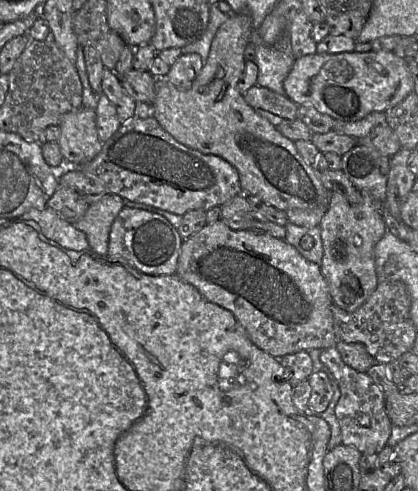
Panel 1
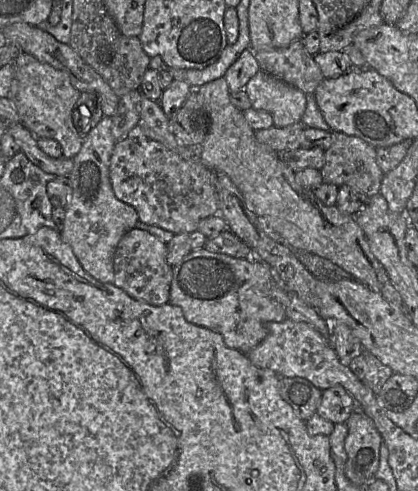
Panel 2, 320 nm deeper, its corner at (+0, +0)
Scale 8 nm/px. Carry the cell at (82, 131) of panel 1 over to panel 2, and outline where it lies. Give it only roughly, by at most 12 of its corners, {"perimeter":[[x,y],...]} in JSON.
{"perimeter":[[32,55],[14,61],[20,123],[73,159],[80,97],[69,76]]}

